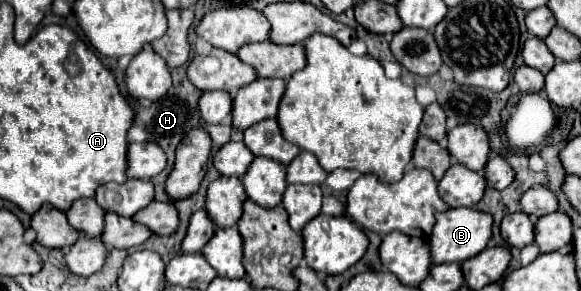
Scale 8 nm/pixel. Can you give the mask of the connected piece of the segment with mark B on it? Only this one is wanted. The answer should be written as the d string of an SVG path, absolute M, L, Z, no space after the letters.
M452 208L436 216L436 224L430 234L430 256L432 264L450 264L464 262L486 248L486 242L492 238L492 216L476 208Z

